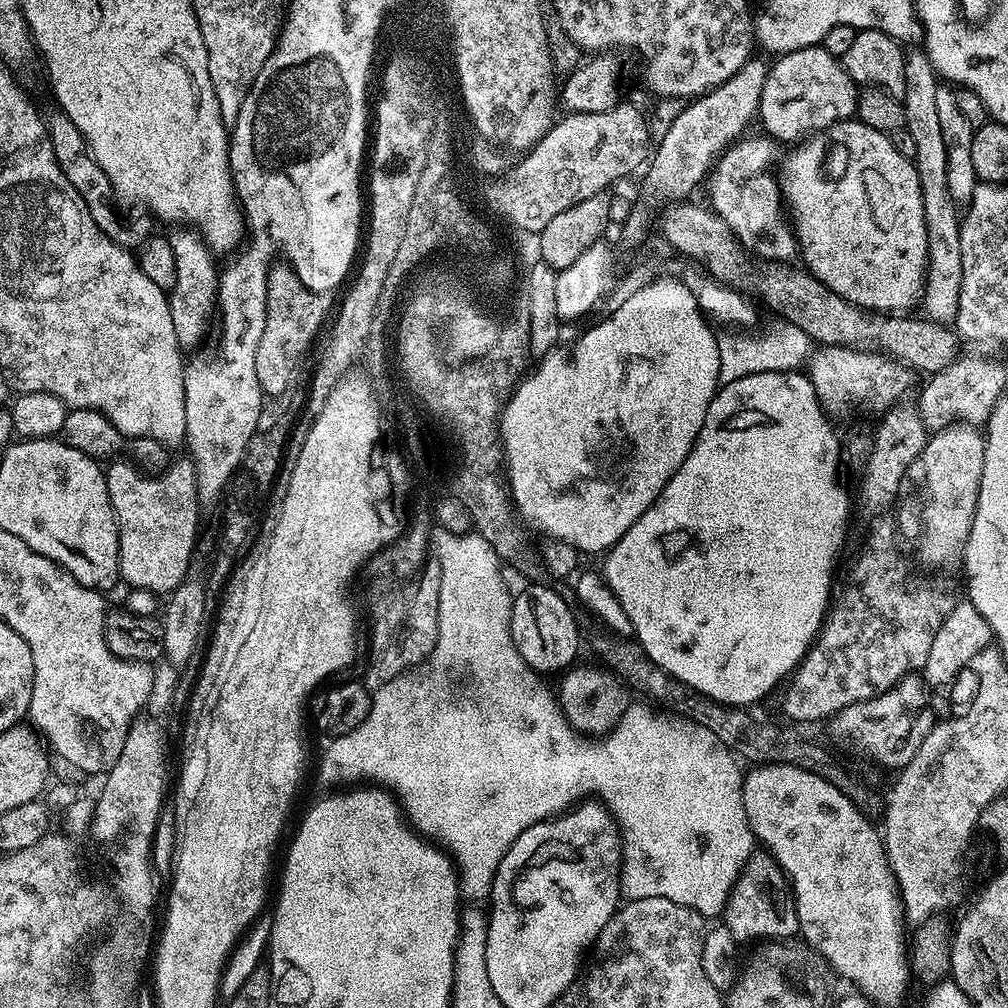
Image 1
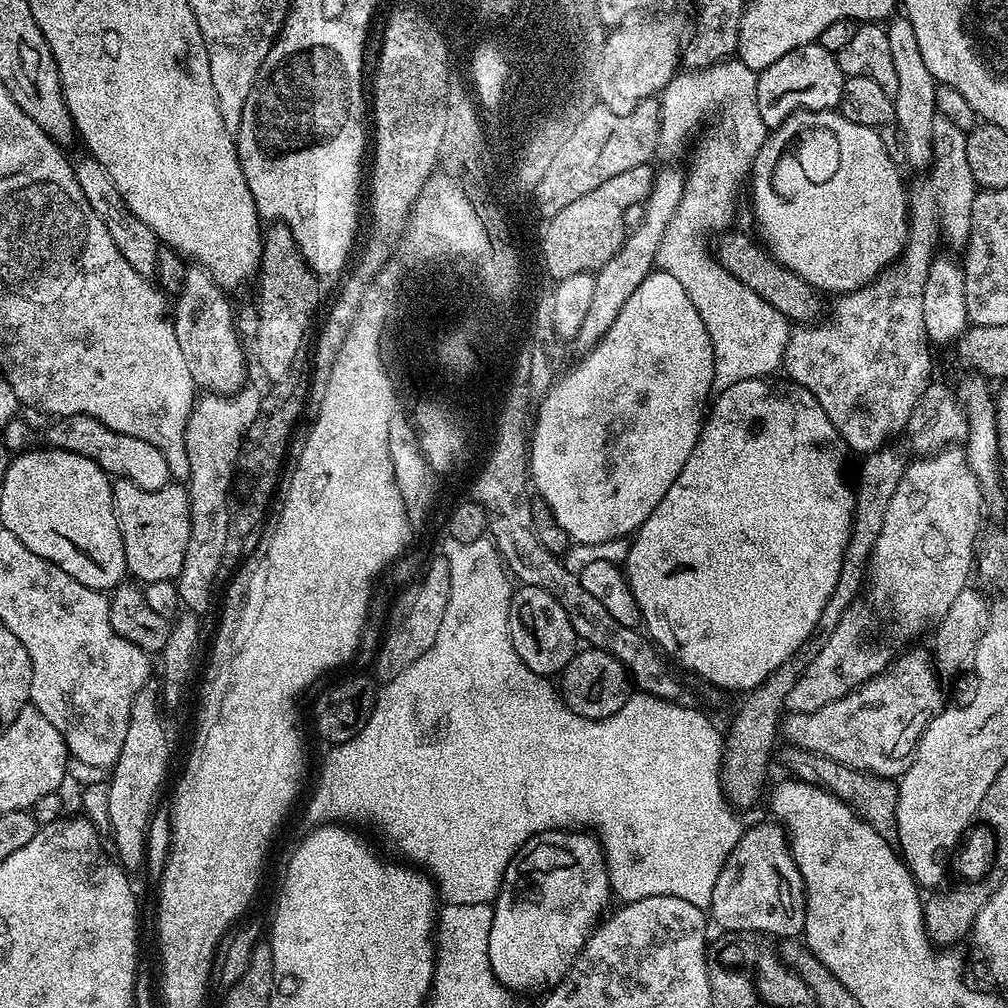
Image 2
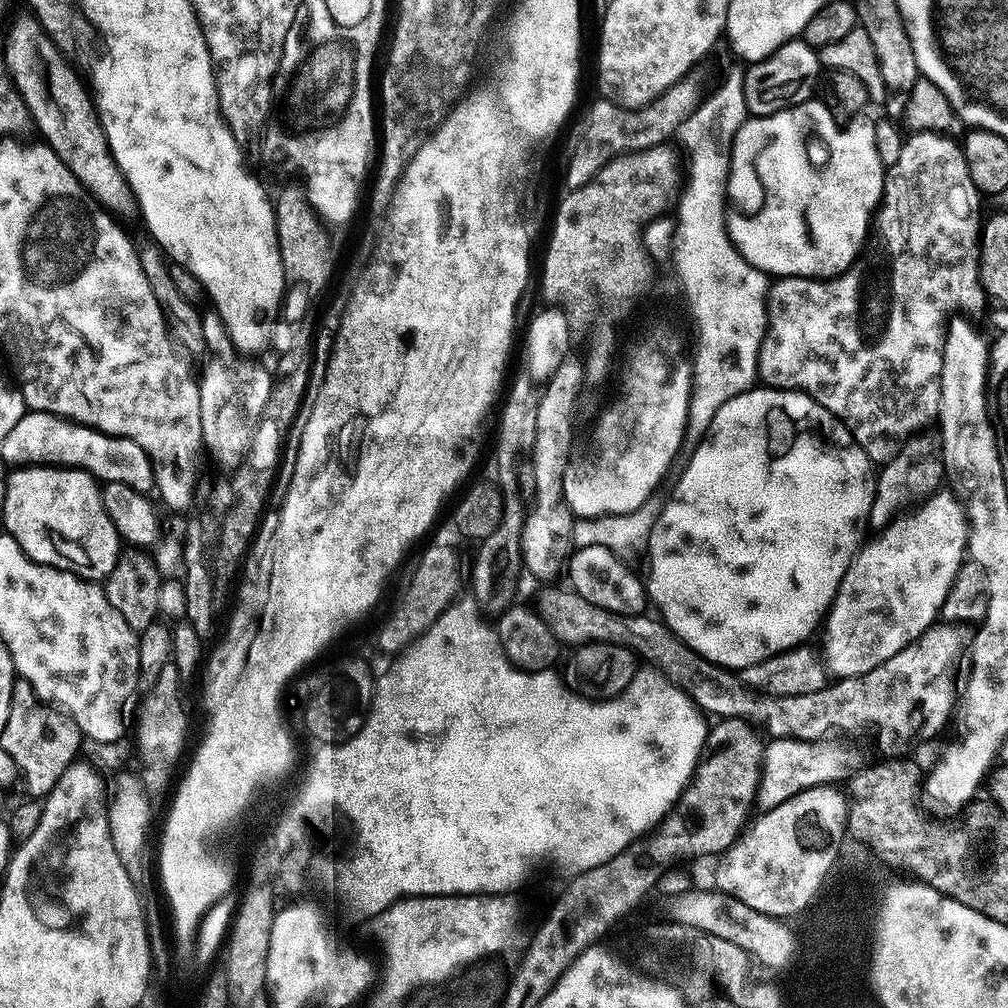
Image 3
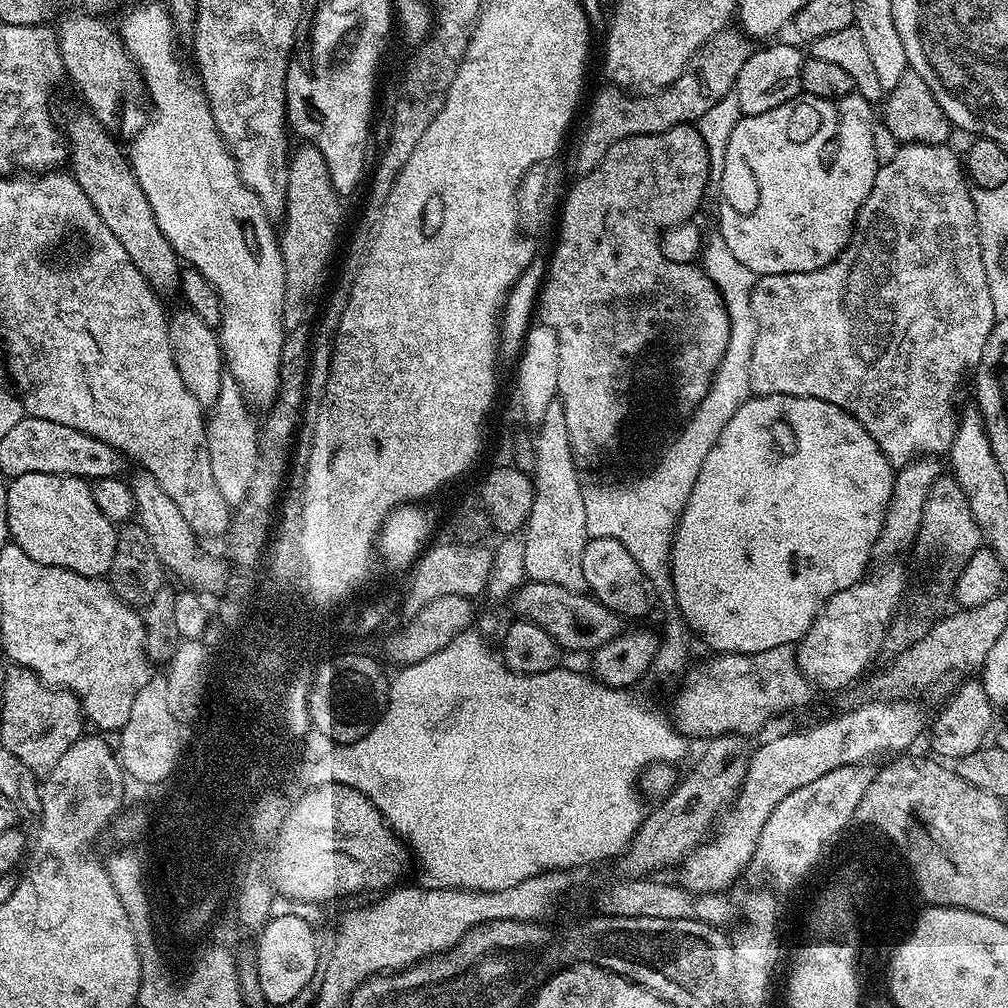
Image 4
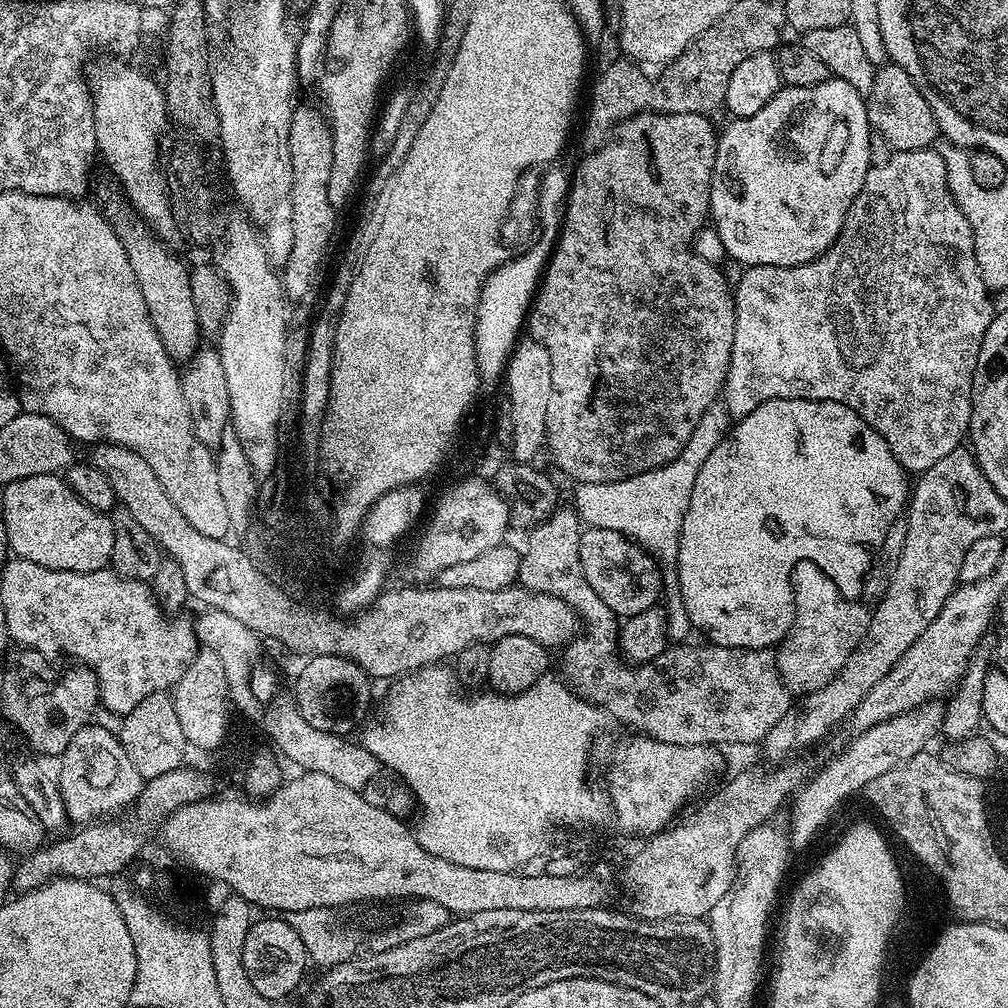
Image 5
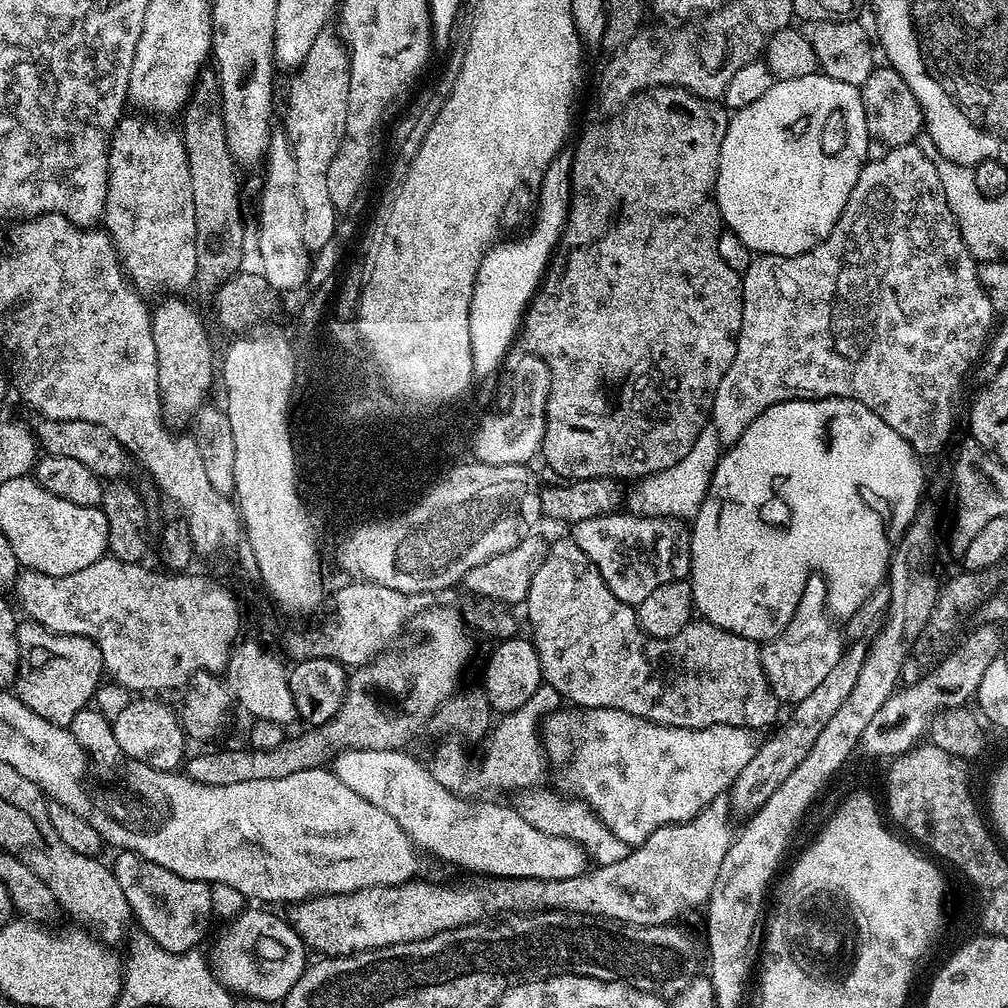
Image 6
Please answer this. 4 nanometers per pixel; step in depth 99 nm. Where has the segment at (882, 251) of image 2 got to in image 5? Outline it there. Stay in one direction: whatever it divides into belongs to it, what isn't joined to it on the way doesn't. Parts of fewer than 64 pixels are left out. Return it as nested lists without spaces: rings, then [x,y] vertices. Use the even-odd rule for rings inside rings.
[[[829,78],[825,84],[811,84],[809,88],[781,87],[776,97],[758,114],[741,116],[731,121],[728,129],[719,133],[716,141],[716,161],[712,175],[712,206],[710,220],[714,229],[721,238],[725,253],[731,255],[740,263],[740,266],[761,264],[762,266],[798,266],[811,260],[817,260],[822,253],[838,238],[844,228],[844,219],[850,210],[852,200],[862,190],[862,182],[866,178],[870,167],[870,136],[868,126],[868,110],[866,100],[861,93],[854,90],[845,80]]]

